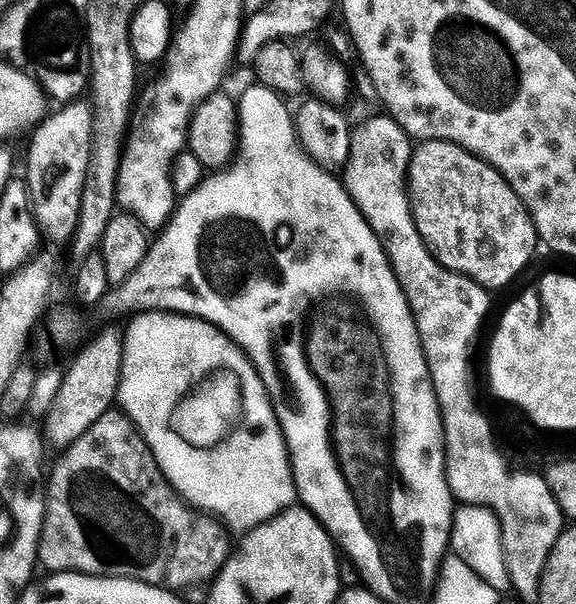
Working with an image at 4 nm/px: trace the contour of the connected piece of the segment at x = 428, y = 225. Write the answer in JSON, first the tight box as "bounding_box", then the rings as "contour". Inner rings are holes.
{"bounding_box":[409,142,539,292],"contour":[[[421,142],[409,159],[409,203],[413,205],[413,219],[419,228],[419,236],[423,236],[439,264],[478,282],[490,292],[511,285],[528,268],[533,253],[539,247],[533,216],[522,201],[515,202],[515,226],[501,226],[503,210],[499,202],[499,186],[502,178],[494,166],[487,165],[483,159],[450,142]]]}

